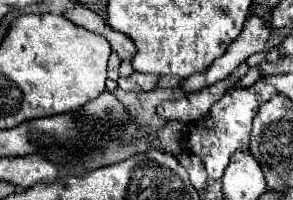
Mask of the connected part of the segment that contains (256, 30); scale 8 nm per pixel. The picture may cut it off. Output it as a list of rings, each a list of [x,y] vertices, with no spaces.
[[[250,16],[246,20],[246,24],[244,24],[242,34],[238,36],[236,42],[232,42],[232,46],[226,50],[226,54],[222,54],[220,58],[216,58],[216,62],[204,74],[192,74],[192,78],[186,78],[182,82],[184,90],[186,92],[196,92],[196,90],[202,90],[202,88],[212,86],[218,80],[224,80],[248,56],[252,56],[254,52],[264,50],[268,38],[270,38],[270,30],[262,22],[262,18]]]

